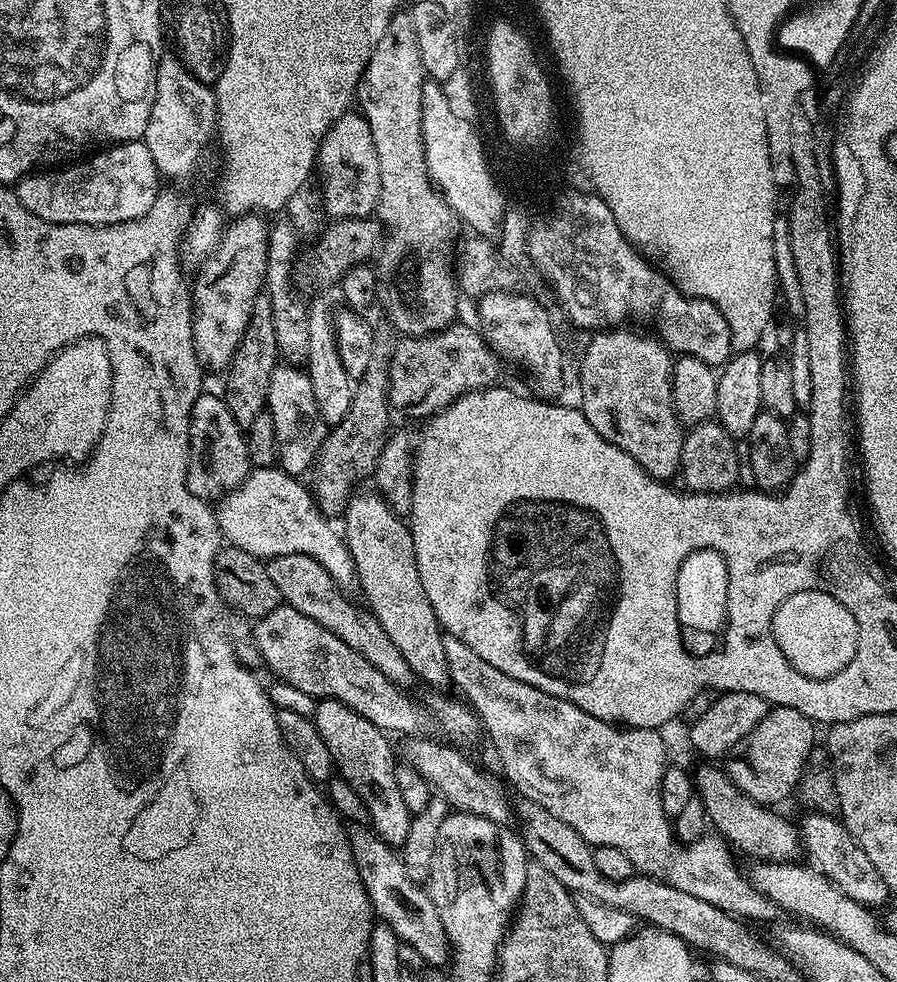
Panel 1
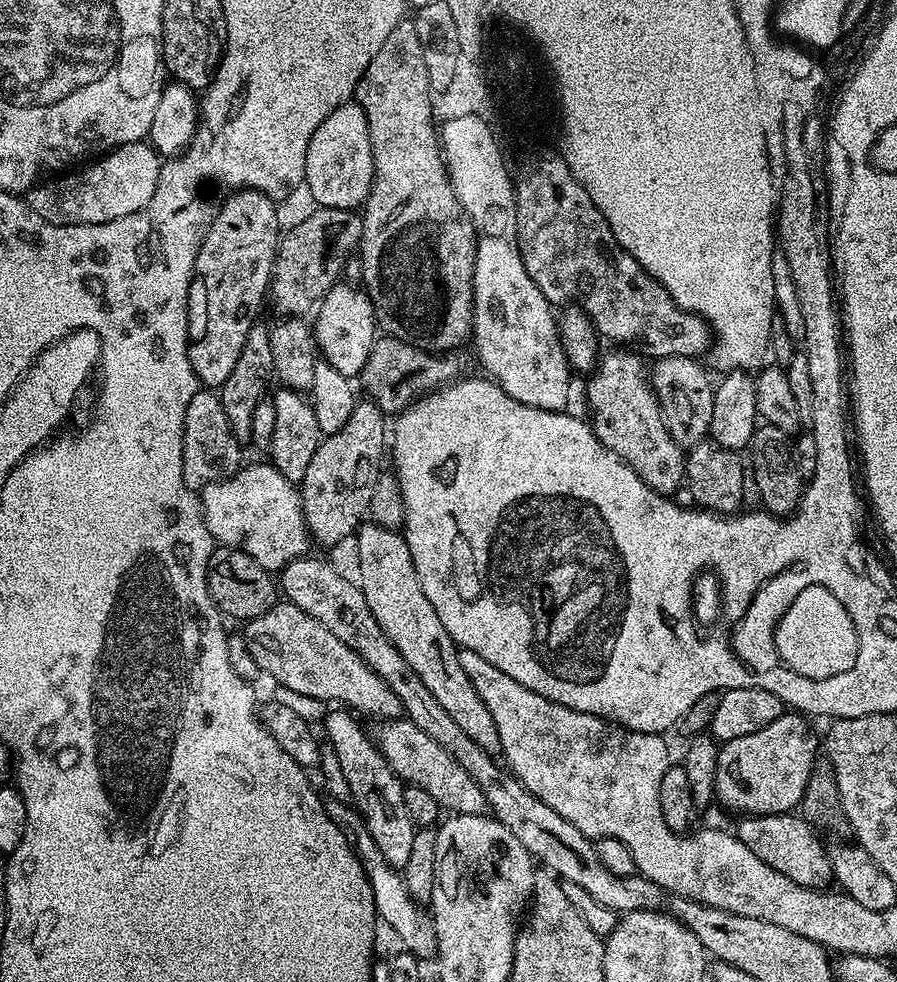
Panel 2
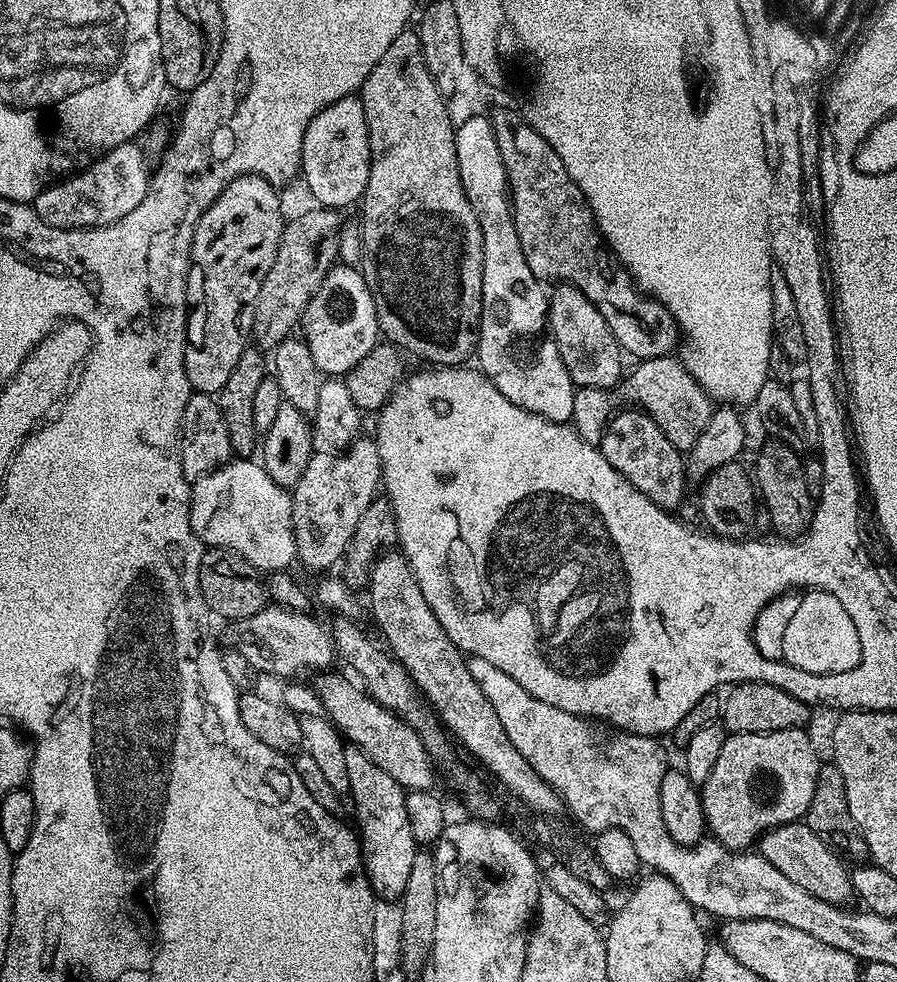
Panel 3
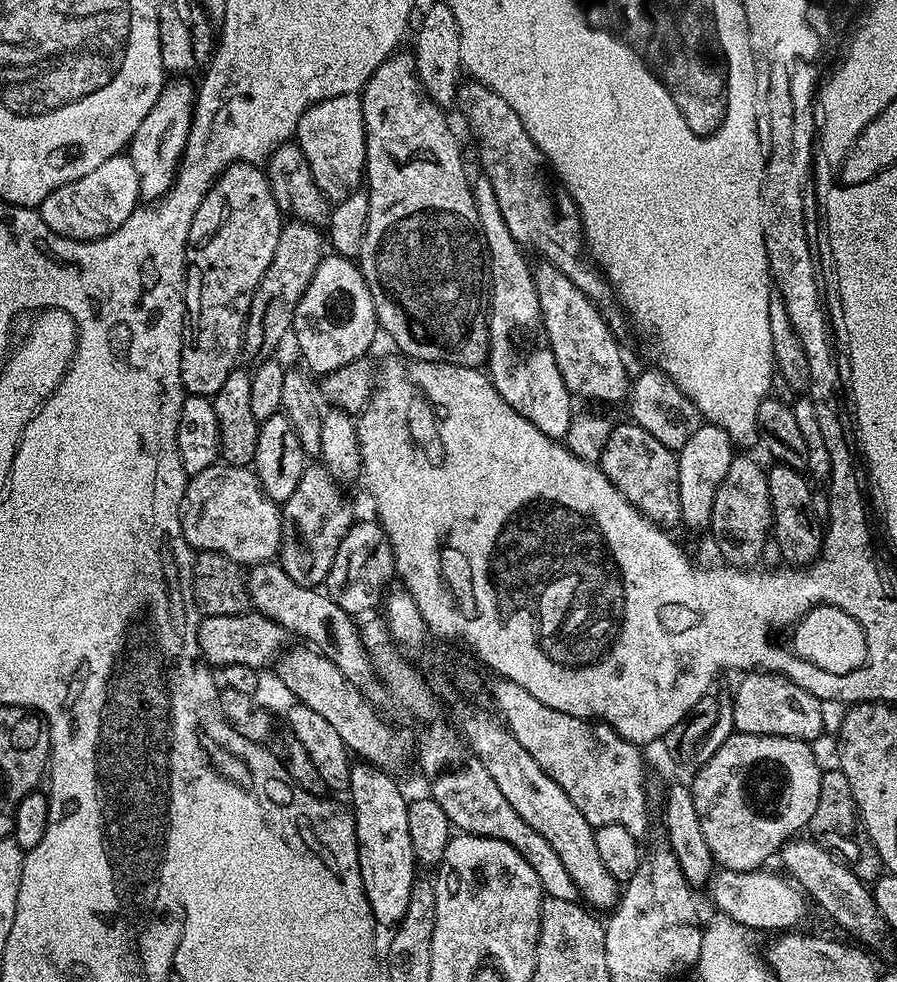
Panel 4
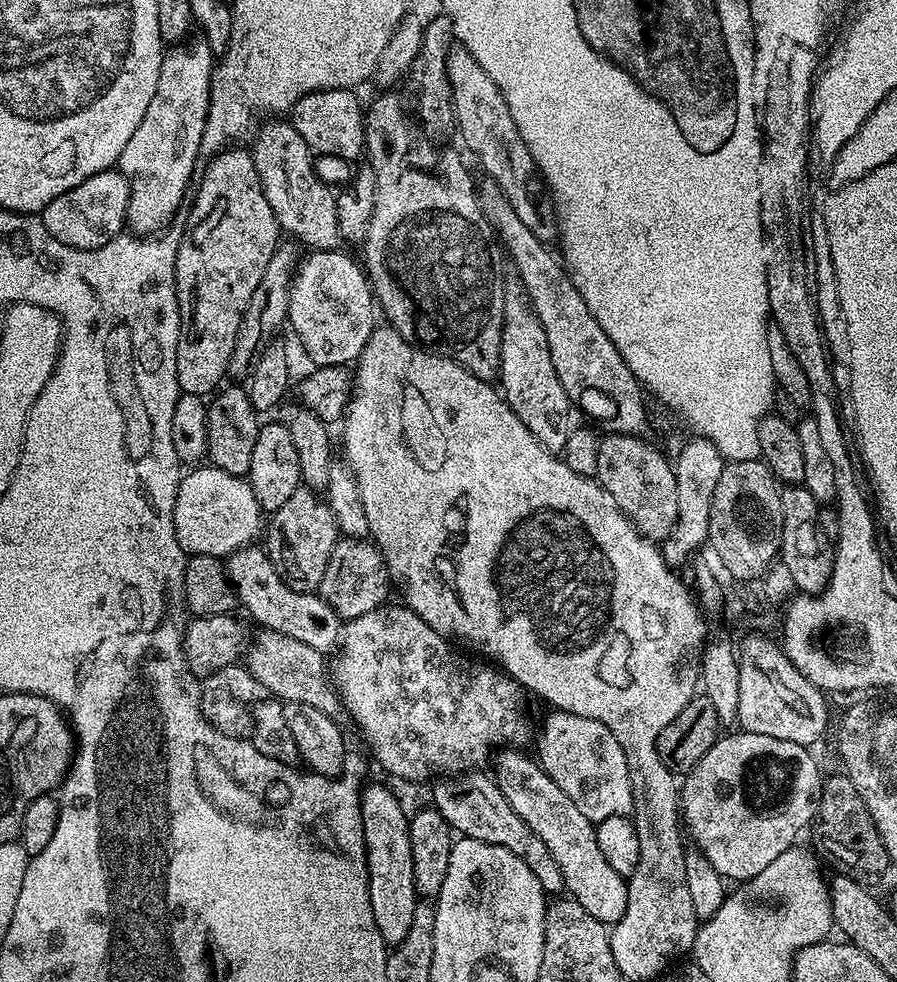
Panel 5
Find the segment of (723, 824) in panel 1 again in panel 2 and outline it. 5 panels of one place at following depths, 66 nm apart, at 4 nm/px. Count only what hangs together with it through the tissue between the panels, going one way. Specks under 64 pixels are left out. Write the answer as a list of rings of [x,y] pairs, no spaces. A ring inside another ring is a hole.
[[[779,812],[765,816],[744,816],[737,820],[740,821],[734,827],[734,835],[742,842],[742,846],[758,854],[766,866],[778,870],[778,874],[790,878],[790,882],[813,890],[827,889],[833,883],[826,844],[820,841],[823,839],[812,825],[805,822],[803,816]]]

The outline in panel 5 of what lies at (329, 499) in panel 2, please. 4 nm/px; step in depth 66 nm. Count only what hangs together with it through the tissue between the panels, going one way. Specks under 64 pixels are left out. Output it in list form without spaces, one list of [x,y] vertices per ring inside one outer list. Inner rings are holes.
[[[301,486],[278,506],[278,510],[271,513],[270,519],[266,524],[266,536],[268,532],[268,544],[266,551],[270,562],[278,570],[278,574],[290,586],[299,592],[316,592],[322,582],[322,574],[326,574],[326,562],[330,562],[330,554],[334,550],[338,539],[338,529],[336,526],[336,515],[330,510],[327,499],[319,491],[307,486]]]

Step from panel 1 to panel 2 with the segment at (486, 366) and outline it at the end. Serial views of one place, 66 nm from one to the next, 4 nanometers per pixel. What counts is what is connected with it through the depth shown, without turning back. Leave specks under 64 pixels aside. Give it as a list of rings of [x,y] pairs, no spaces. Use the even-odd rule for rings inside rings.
[[[384,334],[374,342],[370,358],[366,358],[366,366],[359,374],[358,384],[364,387],[363,395],[372,400],[381,412],[399,414],[420,397],[453,383],[461,375],[458,357],[456,354],[427,352],[405,340]]]

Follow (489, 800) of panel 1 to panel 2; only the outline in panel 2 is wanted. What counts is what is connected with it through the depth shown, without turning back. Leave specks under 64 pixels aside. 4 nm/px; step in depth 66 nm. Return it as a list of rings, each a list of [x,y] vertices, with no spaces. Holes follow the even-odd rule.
[[[407,718],[382,720],[375,726],[374,739],[378,750],[401,782],[426,790],[426,794],[430,794],[445,813],[478,815],[485,811],[484,795],[478,782],[474,782],[474,778],[470,778],[470,774],[466,774],[466,770],[458,766],[458,762],[454,762],[454,758],[450,758],[434,738],[430,738],[430,734],[426,734],[426,730],[418,730],[418,726]]]

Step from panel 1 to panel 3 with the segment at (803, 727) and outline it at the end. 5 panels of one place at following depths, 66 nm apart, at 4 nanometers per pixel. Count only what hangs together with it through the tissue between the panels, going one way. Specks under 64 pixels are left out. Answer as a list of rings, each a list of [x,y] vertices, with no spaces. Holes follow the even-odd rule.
[[[803,727],[774,730],[773,732],[733,732],[725,738],[718,760],[700,788],[704,823],[719,844],[733,850],[748,850],[764,833],[783,824],[797,823],[807,817],[810,798],[818,782],[822,760],[811,745],[811,738]]]

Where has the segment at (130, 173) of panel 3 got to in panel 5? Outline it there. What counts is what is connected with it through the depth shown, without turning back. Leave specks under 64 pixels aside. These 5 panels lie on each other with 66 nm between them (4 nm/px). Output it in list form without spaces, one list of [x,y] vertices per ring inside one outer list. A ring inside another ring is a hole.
[[[99,172],[94,174],[94,178],[86,178],[86,182],[74,186],[74,190],[58,194],[58,198],[54,198],[54,202],[44,208],[42,219],[46,230],[58,238],[58,242],[74,246],[78,250],[95,250],[106,246],[106,242],[125,231],[129,198],[130,186],[121,172]]]

